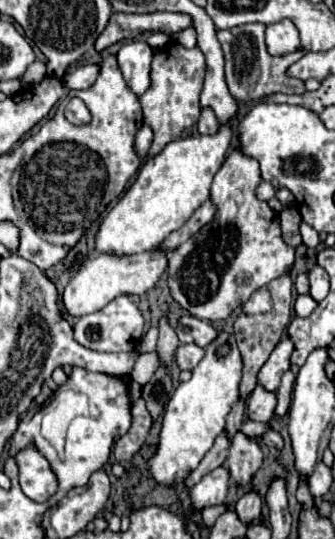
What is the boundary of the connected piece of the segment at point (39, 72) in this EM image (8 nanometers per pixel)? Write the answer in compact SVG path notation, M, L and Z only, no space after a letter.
M35 61L35 63L25 71L25 75L21 77L21 83L23 83L23 87L29 87L29 85L39 83L45 75L47 75L45 63L43 63L43 61Z

